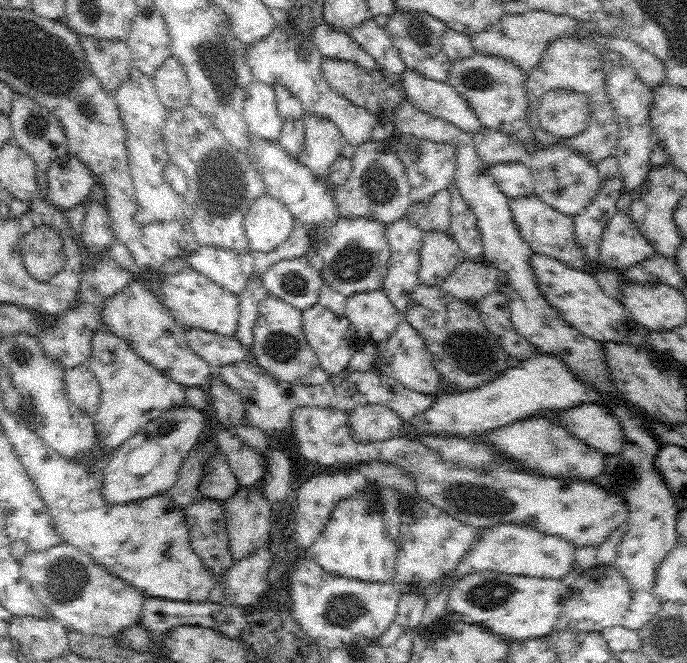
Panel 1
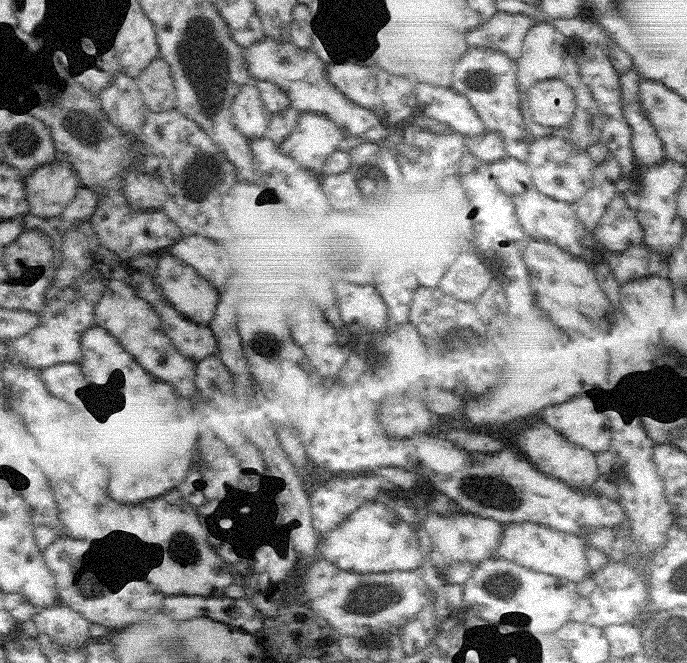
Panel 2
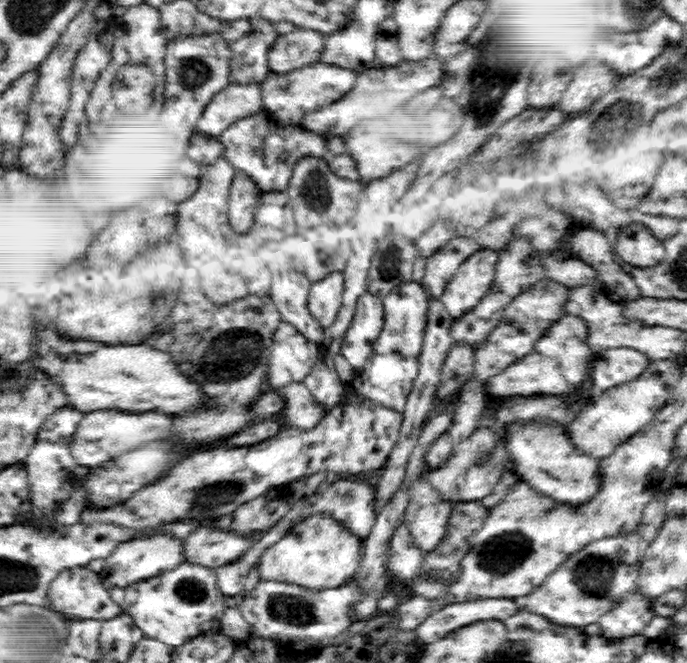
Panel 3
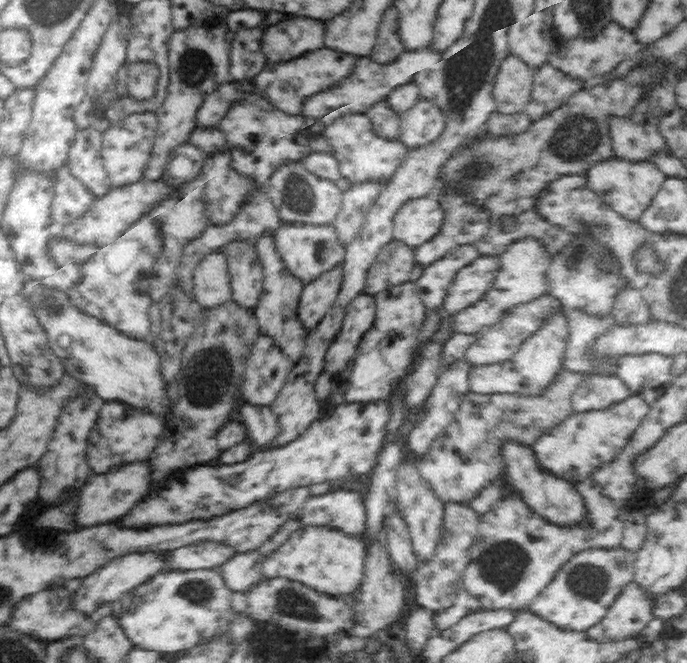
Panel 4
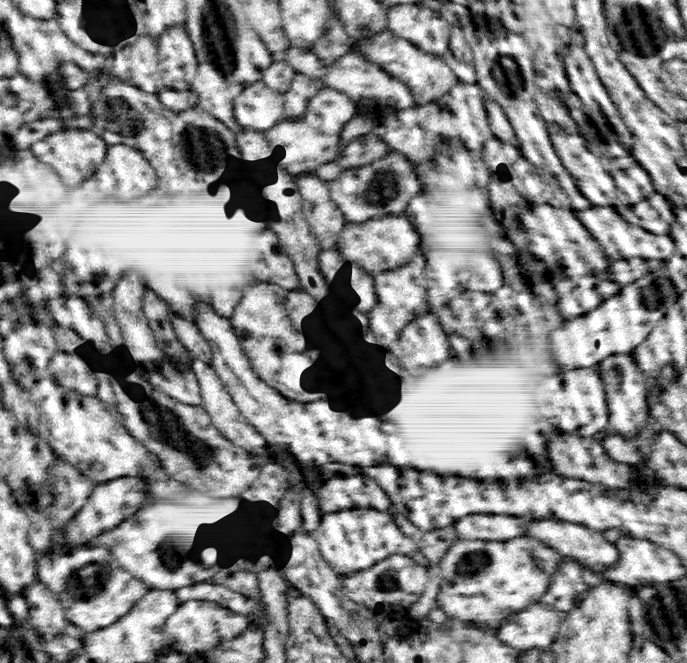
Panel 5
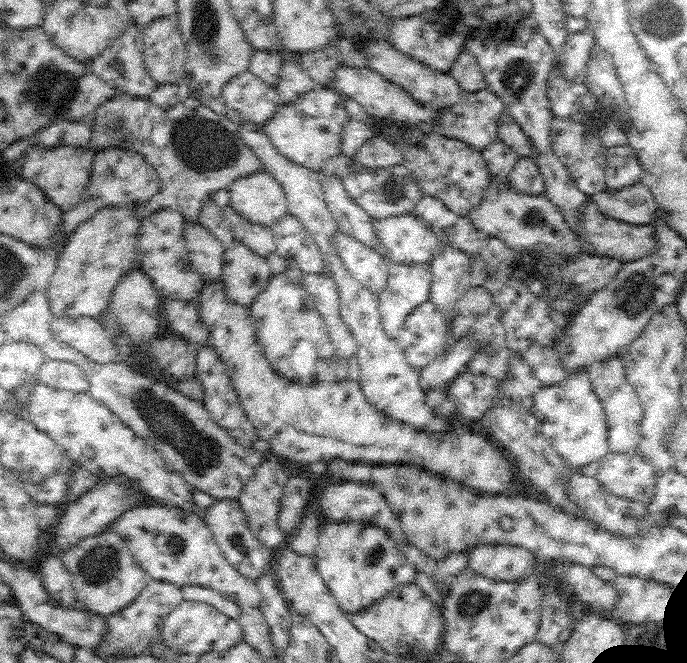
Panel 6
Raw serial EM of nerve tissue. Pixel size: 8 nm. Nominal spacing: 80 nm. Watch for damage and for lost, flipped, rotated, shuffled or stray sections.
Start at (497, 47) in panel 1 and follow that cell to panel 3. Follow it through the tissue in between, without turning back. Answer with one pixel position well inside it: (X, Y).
(182, 16)

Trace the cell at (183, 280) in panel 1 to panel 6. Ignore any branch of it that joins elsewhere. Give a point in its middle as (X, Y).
(207, 252)

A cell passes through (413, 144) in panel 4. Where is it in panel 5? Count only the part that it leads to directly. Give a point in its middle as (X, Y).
(255, 107)

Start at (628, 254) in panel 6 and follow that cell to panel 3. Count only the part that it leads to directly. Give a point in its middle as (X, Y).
(129, 229)

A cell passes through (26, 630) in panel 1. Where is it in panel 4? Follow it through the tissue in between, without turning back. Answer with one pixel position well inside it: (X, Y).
(632, 610)

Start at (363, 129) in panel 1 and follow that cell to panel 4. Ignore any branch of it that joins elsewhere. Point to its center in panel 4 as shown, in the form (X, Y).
(370, 82)

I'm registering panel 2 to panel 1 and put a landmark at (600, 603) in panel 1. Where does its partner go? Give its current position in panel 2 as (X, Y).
(606, 604)

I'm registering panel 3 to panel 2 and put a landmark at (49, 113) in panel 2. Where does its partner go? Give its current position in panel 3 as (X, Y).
(659, 108)

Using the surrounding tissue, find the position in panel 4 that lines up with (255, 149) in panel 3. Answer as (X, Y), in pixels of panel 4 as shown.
(257, 138)

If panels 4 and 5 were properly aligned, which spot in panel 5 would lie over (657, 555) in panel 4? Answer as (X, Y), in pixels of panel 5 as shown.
(13, 561)

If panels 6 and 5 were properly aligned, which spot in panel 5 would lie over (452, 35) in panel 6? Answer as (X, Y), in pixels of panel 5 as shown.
(448, 17)

